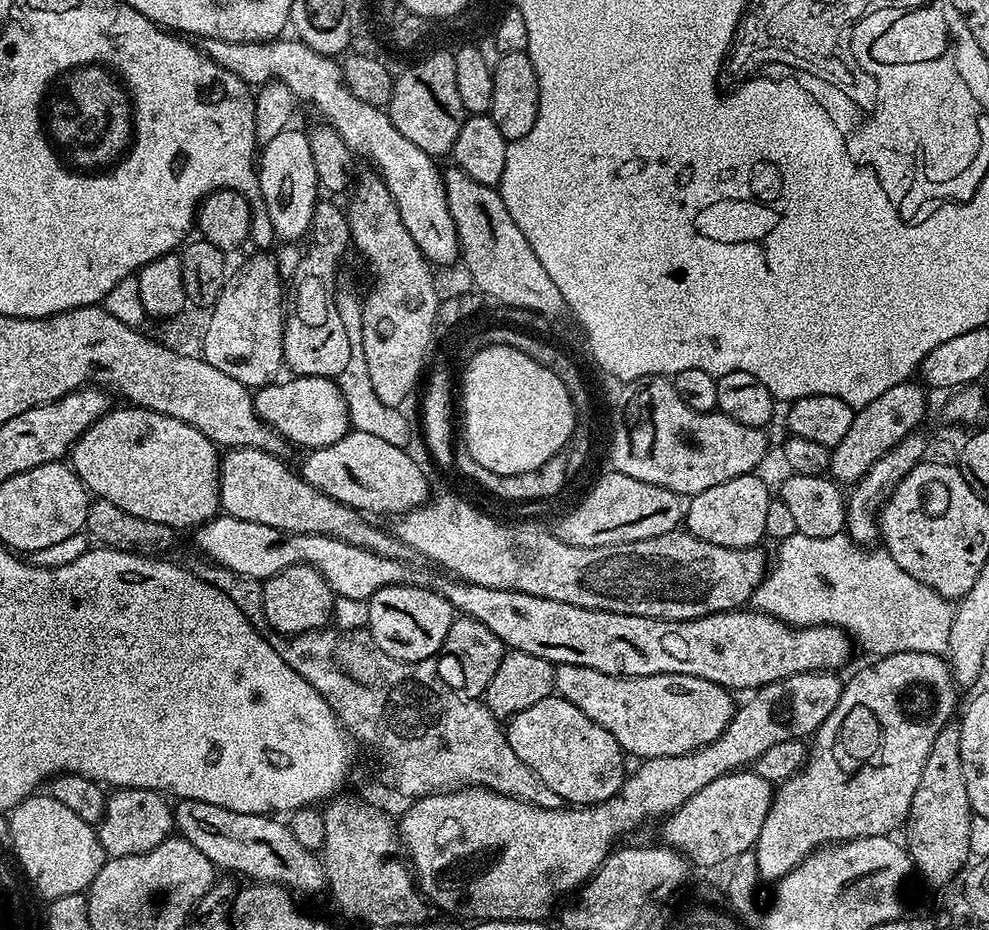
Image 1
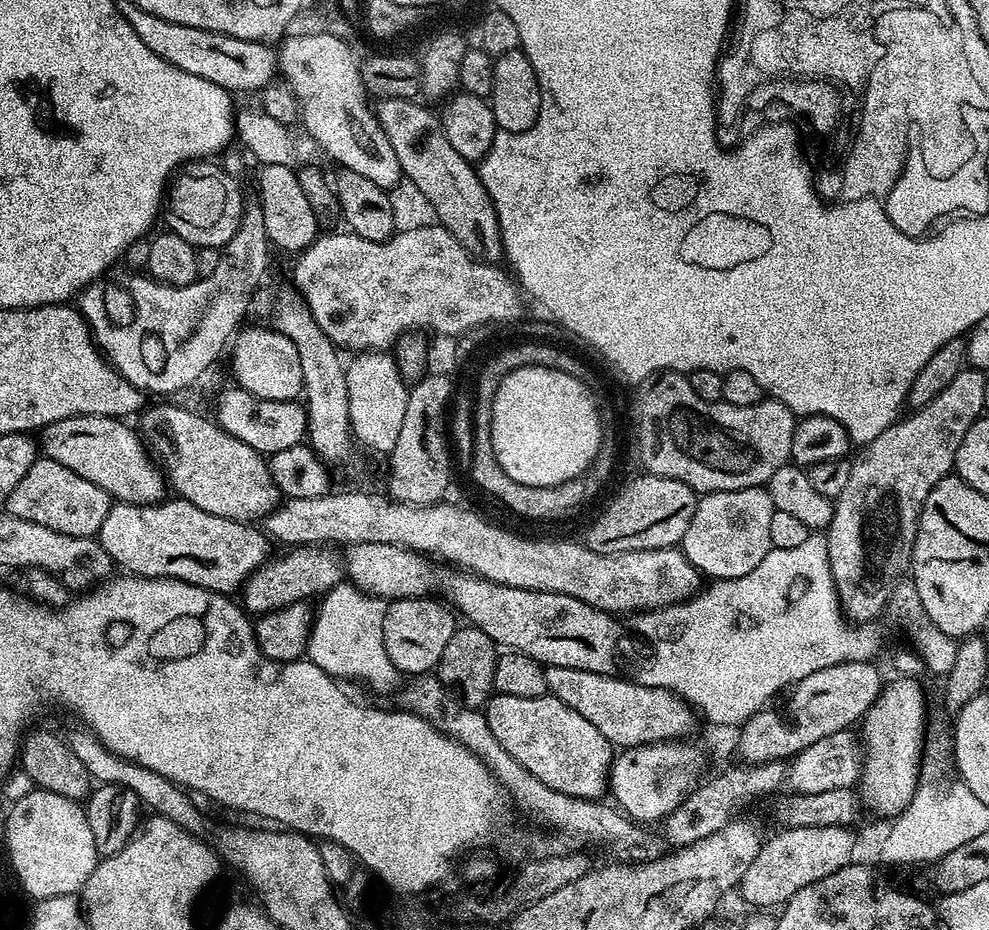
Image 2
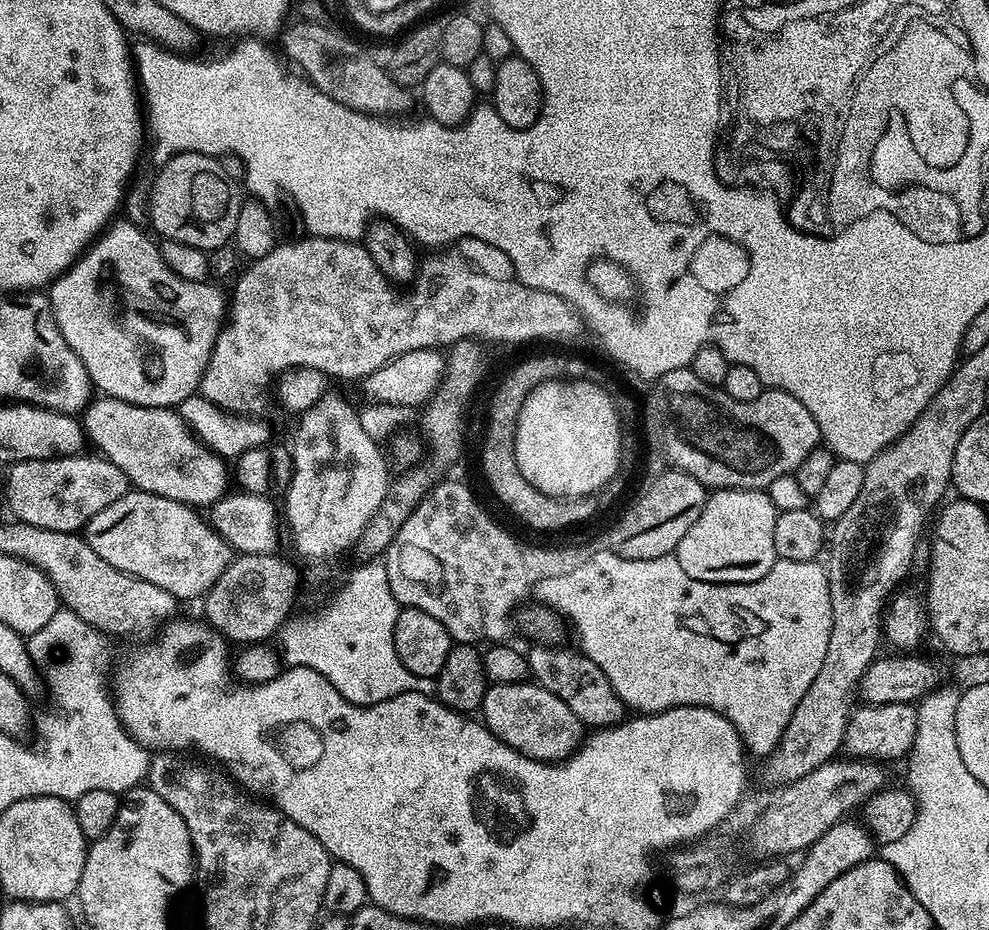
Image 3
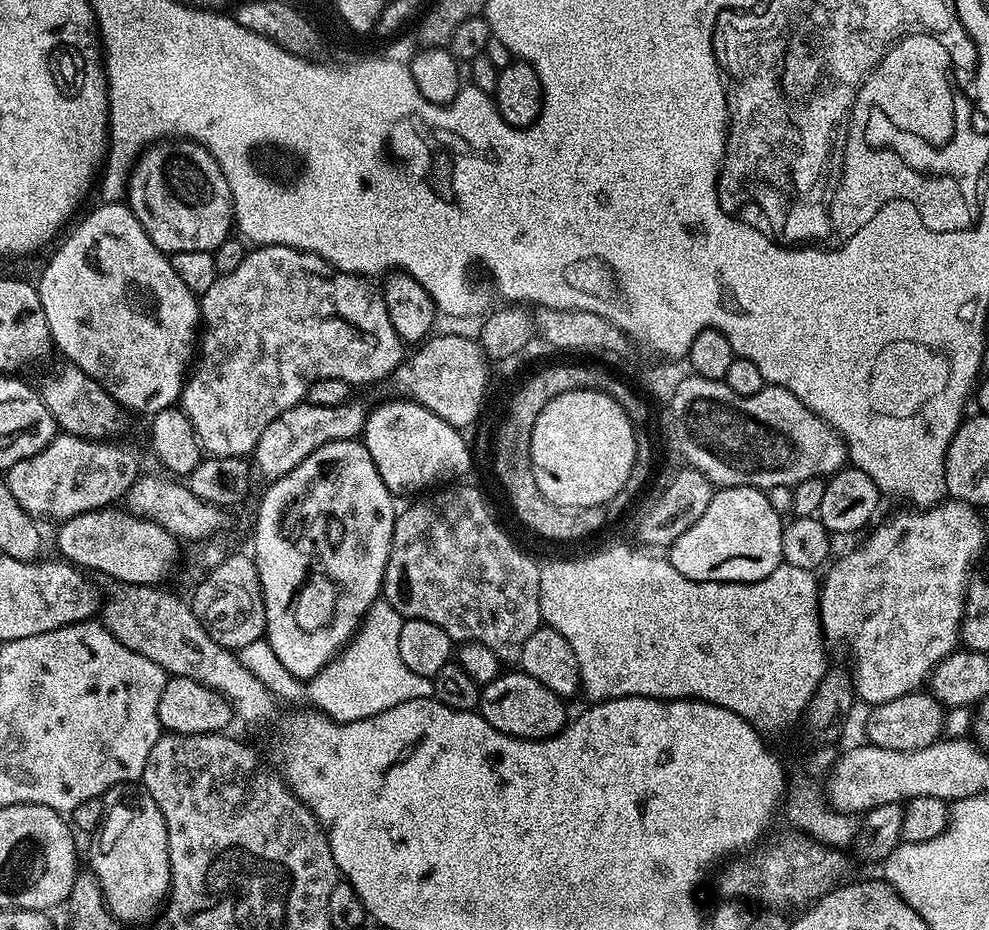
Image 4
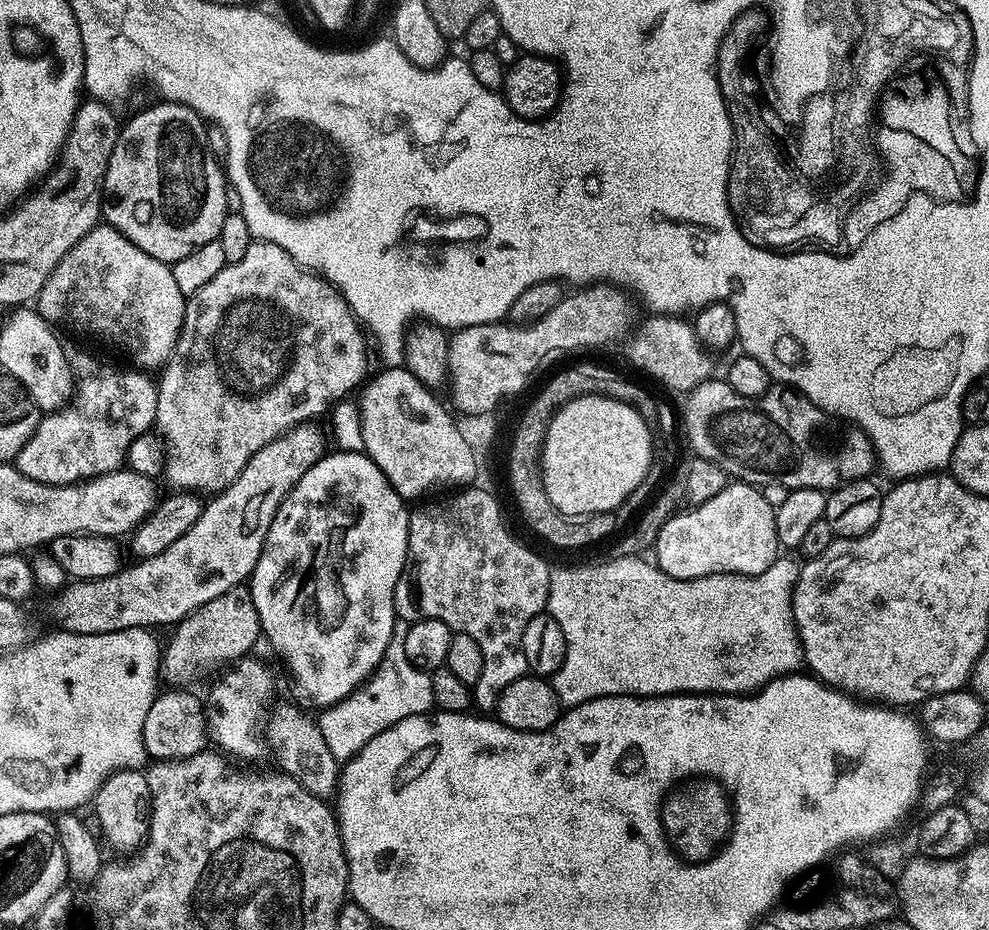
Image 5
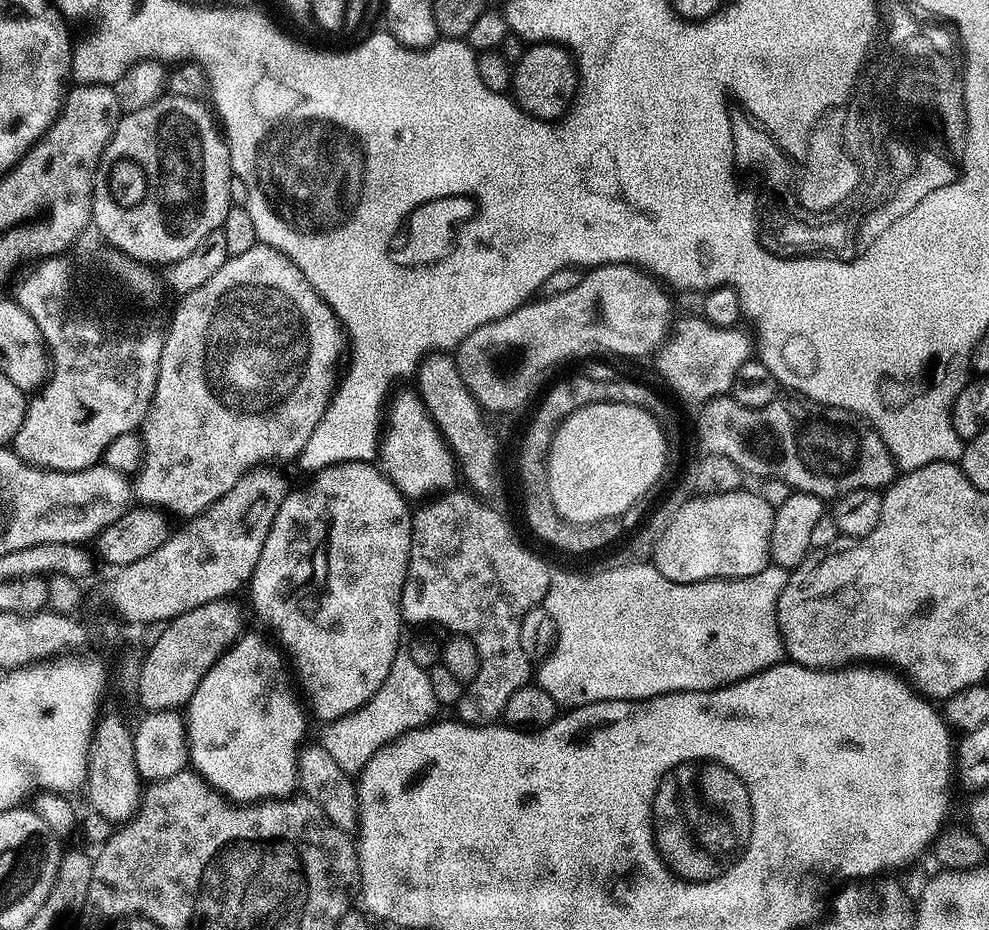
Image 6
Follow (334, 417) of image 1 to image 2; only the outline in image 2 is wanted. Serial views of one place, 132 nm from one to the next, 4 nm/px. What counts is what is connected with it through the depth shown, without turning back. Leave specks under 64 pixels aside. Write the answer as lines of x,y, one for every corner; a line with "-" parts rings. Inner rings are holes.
231,386
224,388
216,396
216,413
214,419
226,434
234,434
238,442
246,442
261,454
271,454
278,450
287,450
289,446
301,443
305,439
308,428
308,414
303,403
296,400
286,402
270,402
266,398
258,398
244,388

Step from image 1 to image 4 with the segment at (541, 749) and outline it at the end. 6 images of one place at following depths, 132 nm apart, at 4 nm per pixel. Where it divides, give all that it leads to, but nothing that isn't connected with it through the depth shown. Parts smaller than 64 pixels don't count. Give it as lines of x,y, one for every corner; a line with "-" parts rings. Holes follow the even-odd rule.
522,670
515,671
505,671
497,680
481,687
480,717
490,722
494,730
523,740
545,740
558,735
570,720
570,715
564,709
565,701
554,694
554,690
542,686
538,678
530,678

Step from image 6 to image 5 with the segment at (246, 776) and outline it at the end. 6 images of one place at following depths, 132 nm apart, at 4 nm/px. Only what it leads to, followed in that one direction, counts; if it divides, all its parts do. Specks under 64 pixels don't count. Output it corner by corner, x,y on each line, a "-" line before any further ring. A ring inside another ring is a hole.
255,658
241,659
231,667
234,669
213,686
208,698
206,696
207,731
212,740
216,739
217,749
225,753
234,752
238,756
251,750
256,719
272,692
272,676
267,667
267,663

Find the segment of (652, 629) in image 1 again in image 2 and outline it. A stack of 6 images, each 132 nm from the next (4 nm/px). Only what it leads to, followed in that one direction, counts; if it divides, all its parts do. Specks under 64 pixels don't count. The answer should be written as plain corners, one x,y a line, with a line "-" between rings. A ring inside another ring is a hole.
168,498
158,504
113,503
106,518
102,518
98,539
113,565
125,573
181,580
211,592
225,594
232,594
235,588
237,591
248,579
248,575
261,568
270,556
270,541
259,527
242,520
218,518
218,514
206,514
206,510
198,510
198,506
179,498
-
378,542
349,544
345,552
348,553
343,553
342,563
347,579
364,592
378,596
385,602
415,600
427,597
429,594
437,594
447,601
461,617
464,615
468,619
465,621
471,627
481,628
501,649
521,652
547,667
570,666
574,670
590,670
594,674
610,676
617,671
616,663
620,660
620,652
628,652
632,648
633,637
631,635
628,637
624,633
623,626
616,621
619,619
613,613
604,612
578,598
570,598
566,594
557,592
539,592
538,590
522,590
514,586
502,586
495,584
492,580
483,580
482,577
467,570
450,568
439,570
438,567
428,562
430,560
425,555
413,552
410,548
401,548
398,544
379,544

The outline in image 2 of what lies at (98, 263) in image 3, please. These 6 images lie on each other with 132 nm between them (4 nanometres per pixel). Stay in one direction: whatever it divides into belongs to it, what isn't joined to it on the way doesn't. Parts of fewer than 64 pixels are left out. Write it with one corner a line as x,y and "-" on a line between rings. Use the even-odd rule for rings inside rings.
252,194
244,201
244,213
238,230
234,238
230,238
218,266
214,266
214,274
201,276
190,286
170,286
153,280
147,274
135,276
132,272
112,270
107,273
105,280
93,280
79,293
78,311
88,323
88,331
92,333
96,347
104,353
105,360
116,372
126,378
126,382
145,394
157,392
160,395
157,397
168,398
171,392
180,392
190,387
219,358
220,351
229,347
230,341
245,323
244,315
248,312
252,291
259,286
268,268
268,250
270,243
260,198

